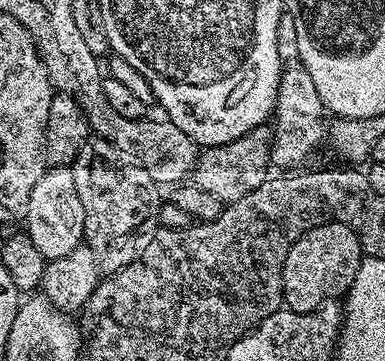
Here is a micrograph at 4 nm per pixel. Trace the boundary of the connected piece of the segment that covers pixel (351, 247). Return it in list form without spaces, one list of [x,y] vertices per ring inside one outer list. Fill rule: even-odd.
[[[328,221],[306,231],[306,235],[286,251],[279,288],[284,294],[284,305],[296,313],[309,313],[327,301],[339,302],[354,283],[354,275],[358,275],[358,267],[364,258],[358,235],[342,223]]]

